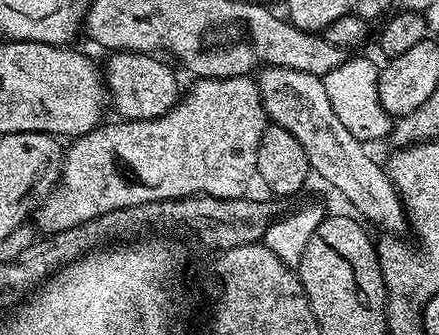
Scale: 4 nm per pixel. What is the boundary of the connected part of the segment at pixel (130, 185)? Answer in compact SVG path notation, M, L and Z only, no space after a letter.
M240 75L230 79L197 79L194 87L184 92L177 103L167 113L163 113L157 119L130 119L128 121L116 121L117 123L106 122L104 125L96 127L95 130L87 132L85 135L78 135L72 140L73 143L63 155L61 165L61 179L53 186L50 195L41 200L36 212L36 226L42 236L48 237L57 235L60 231L75 229L75 225L83 225L103 213L111 213L119 209L128 207L138 207L144 203L158 203L164 199L187 199L199 195L210 195L220 199L244 199L250 194L249 186L255 183L257 173L257 154L259 153L259 137L263 137L267 126L267 116L265 106L261 100L261 94L256 82L249 75Z

